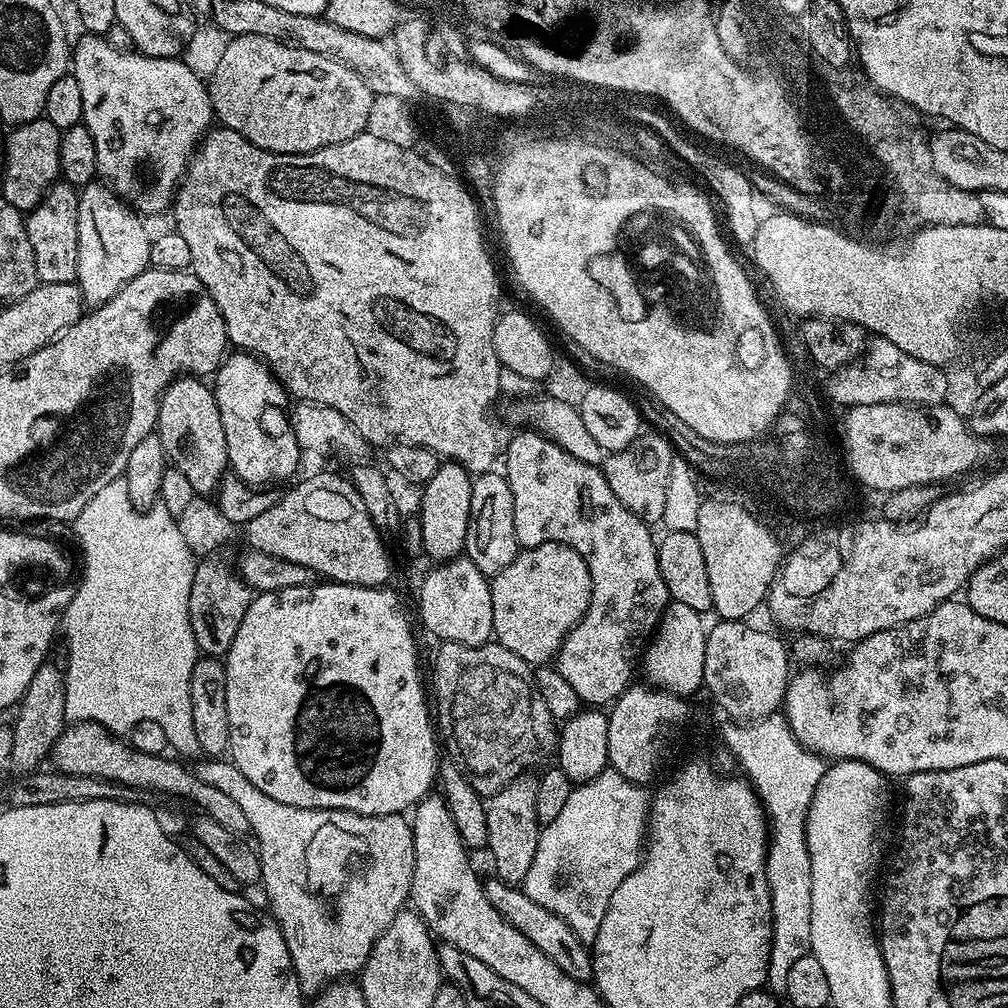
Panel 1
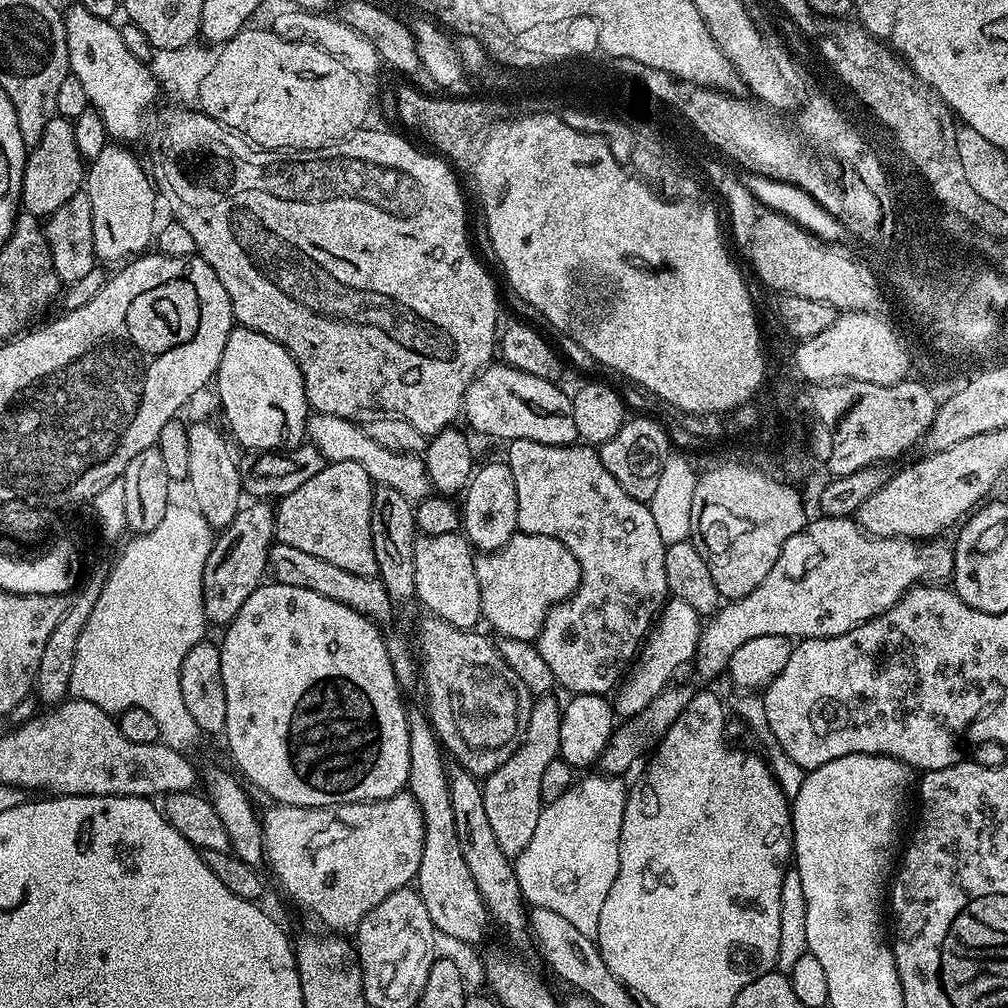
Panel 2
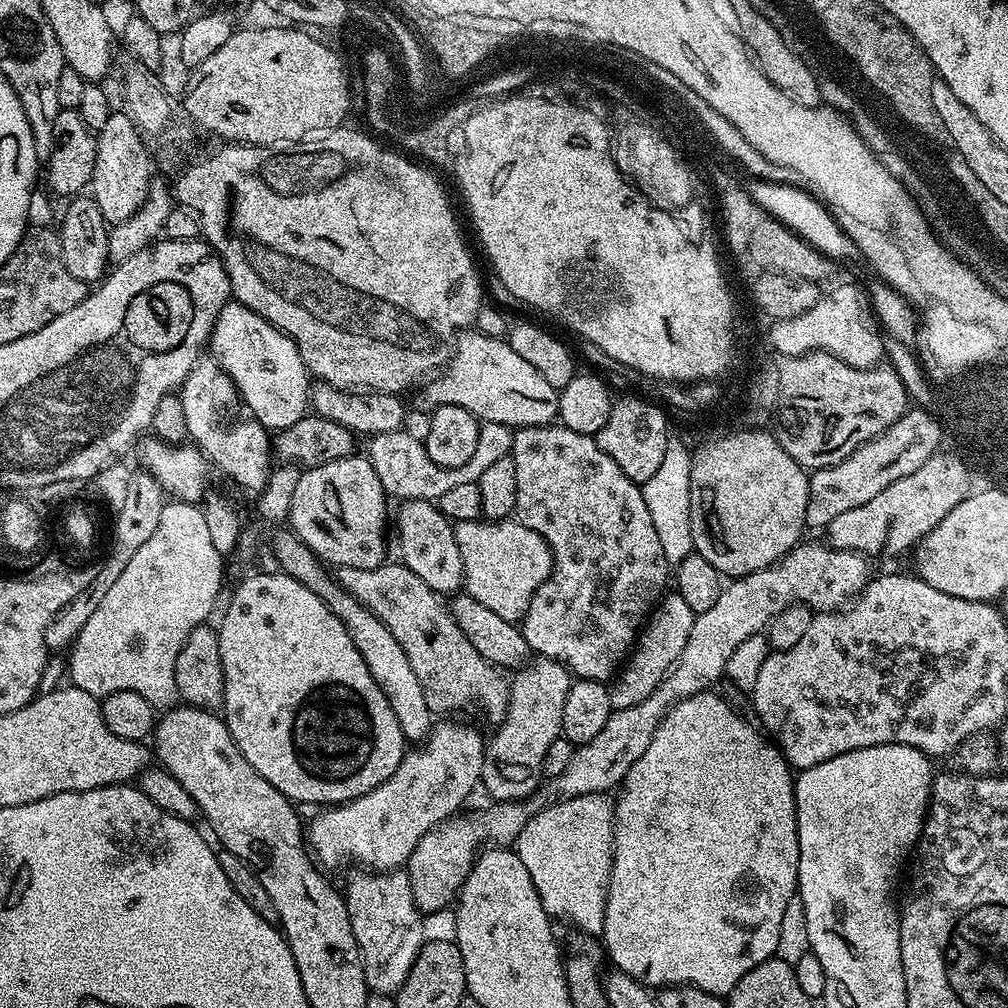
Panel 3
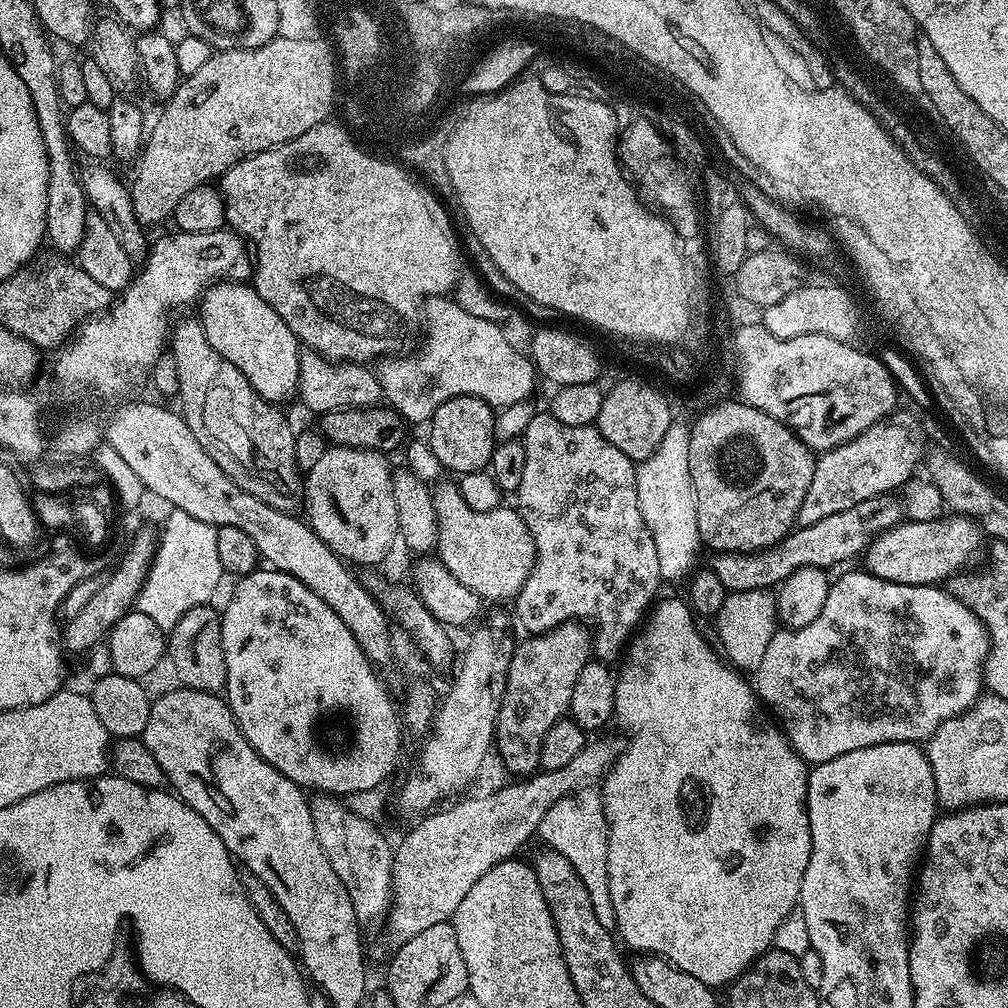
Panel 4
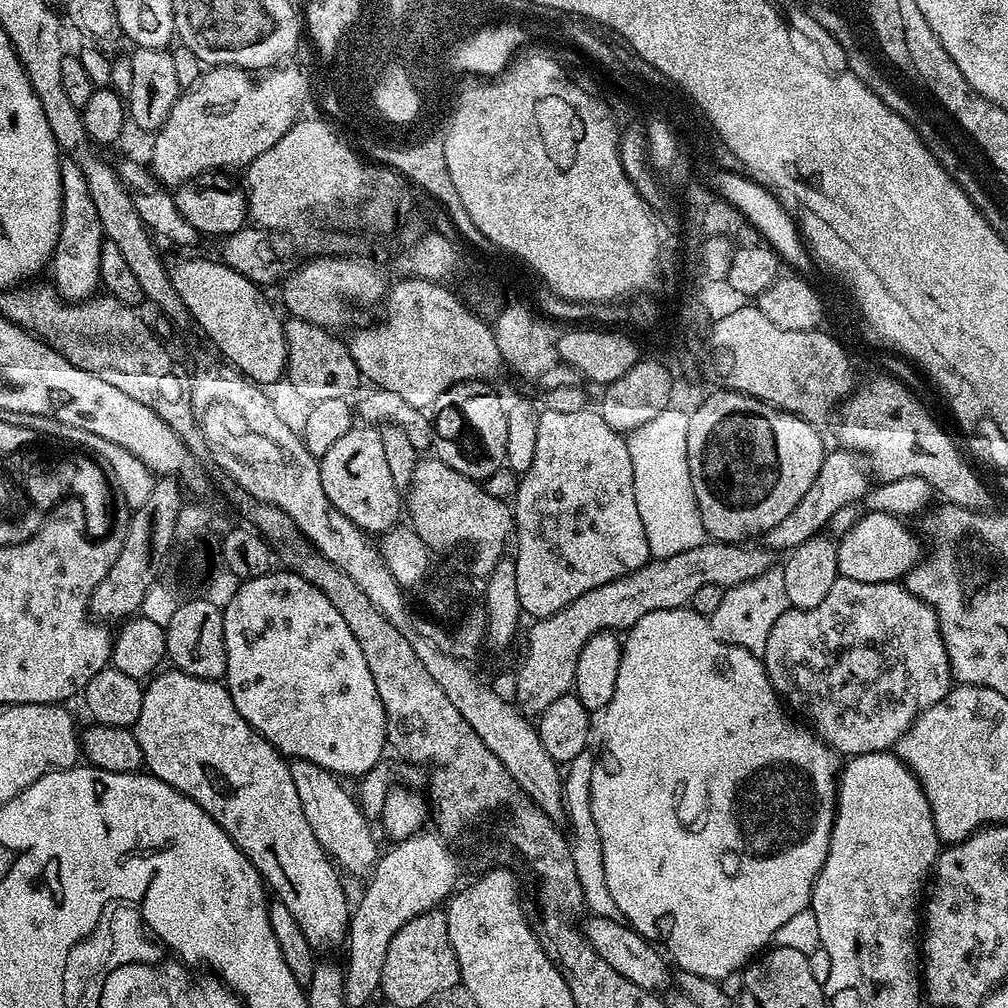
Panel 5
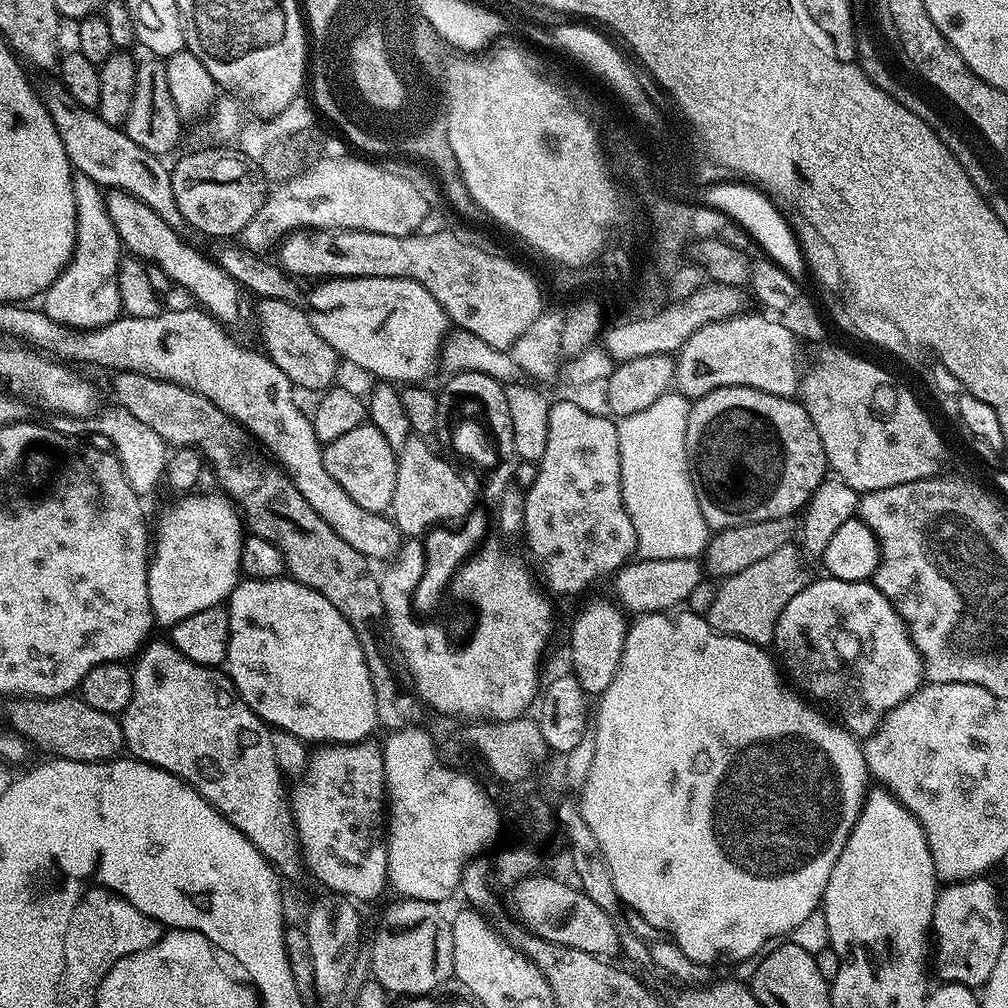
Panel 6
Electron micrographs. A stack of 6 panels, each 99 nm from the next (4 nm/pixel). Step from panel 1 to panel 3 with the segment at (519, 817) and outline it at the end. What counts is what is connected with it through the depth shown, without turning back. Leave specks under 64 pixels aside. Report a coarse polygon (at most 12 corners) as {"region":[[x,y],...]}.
{"region":[[557,660],[511,677],[486,744],[482,788],[527,800],[561,739],[573,683]]}

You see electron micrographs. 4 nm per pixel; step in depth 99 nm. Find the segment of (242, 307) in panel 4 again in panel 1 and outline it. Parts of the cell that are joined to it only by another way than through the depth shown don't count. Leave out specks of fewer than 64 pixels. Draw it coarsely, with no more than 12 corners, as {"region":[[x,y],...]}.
{"region":[[236,350],[214,373],[229,469],[291,481],[302,453],[289,393]]}

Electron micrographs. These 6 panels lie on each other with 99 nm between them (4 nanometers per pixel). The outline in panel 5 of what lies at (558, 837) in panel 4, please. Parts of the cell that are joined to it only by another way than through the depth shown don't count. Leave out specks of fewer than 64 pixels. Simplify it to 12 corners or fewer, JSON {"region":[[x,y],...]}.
{"region":[[591,751],[563,773],[574,870],[587,911],[620,920],[594,826]]}

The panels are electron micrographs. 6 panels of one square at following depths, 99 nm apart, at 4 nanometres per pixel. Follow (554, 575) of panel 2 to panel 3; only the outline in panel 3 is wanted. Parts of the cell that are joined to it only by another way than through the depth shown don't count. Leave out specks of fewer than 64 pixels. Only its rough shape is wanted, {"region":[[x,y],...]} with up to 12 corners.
{"region":[[515,518],[455,525],[463,591],[521,621],[552,575]]}

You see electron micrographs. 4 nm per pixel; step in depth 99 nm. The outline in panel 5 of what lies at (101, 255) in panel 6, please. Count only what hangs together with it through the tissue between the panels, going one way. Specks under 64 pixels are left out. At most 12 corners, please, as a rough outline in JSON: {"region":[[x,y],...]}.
{"region":[[64,158],[50,280],[65,302],[101,287],[106,237],[82,166]]}

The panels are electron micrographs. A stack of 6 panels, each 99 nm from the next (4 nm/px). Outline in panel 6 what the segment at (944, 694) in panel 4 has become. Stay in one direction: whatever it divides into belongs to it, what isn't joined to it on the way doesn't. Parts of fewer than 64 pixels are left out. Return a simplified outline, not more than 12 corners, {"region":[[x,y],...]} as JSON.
{"region":[[805,583],[782,610],[787,679],[853,736],[925,683],[875,583]]}

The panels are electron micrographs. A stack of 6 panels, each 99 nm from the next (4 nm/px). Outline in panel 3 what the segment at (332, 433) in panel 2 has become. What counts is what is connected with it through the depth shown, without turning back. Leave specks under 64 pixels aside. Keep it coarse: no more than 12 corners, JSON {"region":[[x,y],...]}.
{"region":[[483,421],[463,466],[438,466],[408,430],[367,441],[376,480],[397,501],[439,501],[511,456],[514,429]]}

